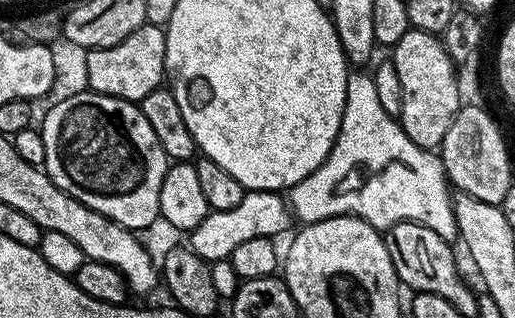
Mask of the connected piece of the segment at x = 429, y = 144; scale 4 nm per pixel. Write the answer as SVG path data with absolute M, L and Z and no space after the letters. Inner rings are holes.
M410 30L401 36L399 43L393 47L393 61L397 68L397 80L401 80L401 108L398 120L403 125L405 136L413 140L423 150L435 150L442 147L445 132L449 132L449 124L454 120L455 114L461 109L457 96L457 76L455 65L449 60L442 41L436 35L420 30Z

